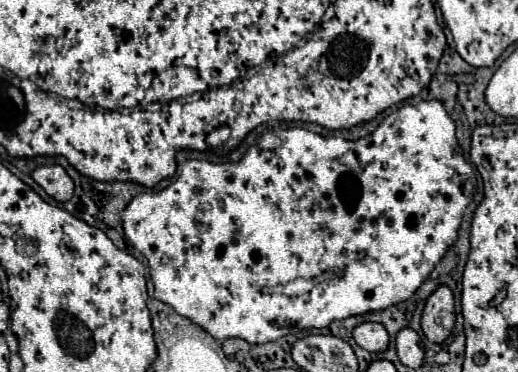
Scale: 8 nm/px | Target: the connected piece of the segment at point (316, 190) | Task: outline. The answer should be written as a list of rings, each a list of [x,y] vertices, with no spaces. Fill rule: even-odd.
[[[422,100],[418,102],[418,106],[406,104],[400,110],[388,114],[372,134],[358,140],[344,140],[340,136],[326,138],[300,126],[280,130],[278,136],[282,140],[278,148],[258,150],[256,146],[250,146],[238,162],[214,164],[214,162],[202,162],[202,160],[186,160],[182,164],[180,176],[168,188],[156,194],[136,194],[132,202],[122,210],[122,226],[124,226],[126,240],[140,254],[148,258],[150,278],[154,282],[154,296],[170,304],[180,316],[192,320],[194,324],[198,324],[200,328],[204,328],[208,334],[212,334],[218,340],[242,338],[248,344],[266,344],[286,334],[296,334],[308,328],[324,328],[334,320],[362,316],[366,312],[380,312],[398,302],[408,300],[430,276],[434,266],[444,258],[446,250],[456,242],[458,228],[462,222],[462,212],[472,202],[472,196],[476,192],[474,170],[462,156],[460,144],[456,140],[456,124],[448,116],[440,100]],[[348,156],[356,156],[358,166],[340,162],[340,160],[346,160]],[[296,280],[310,280],[314,282],[314,286],[306,294],[292,294],[292,296],[286,294],[284,286]]]

